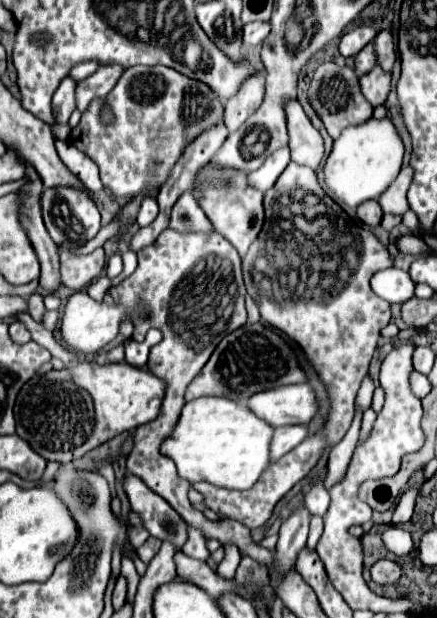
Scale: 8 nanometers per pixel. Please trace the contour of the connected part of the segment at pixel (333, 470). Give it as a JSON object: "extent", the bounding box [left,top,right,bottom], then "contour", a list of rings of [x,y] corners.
{"extent":[324,411,362,491],"contour":[[[356,411],[354,415],[354,421],[352,421],[352,427],[348,429],[348,433],[344,435],[344,439],[330,449],[328,453],[328,477],[324,481],[324,487],[330,491],[332,485],[336,485],[338,481],[342,481],[348,465],[350,465],[350,459],[352,459],[352,453],[354,453],[354,447],[358,443],[358,431],[360,431],[360,421],[362,421],[362,413]]]}

